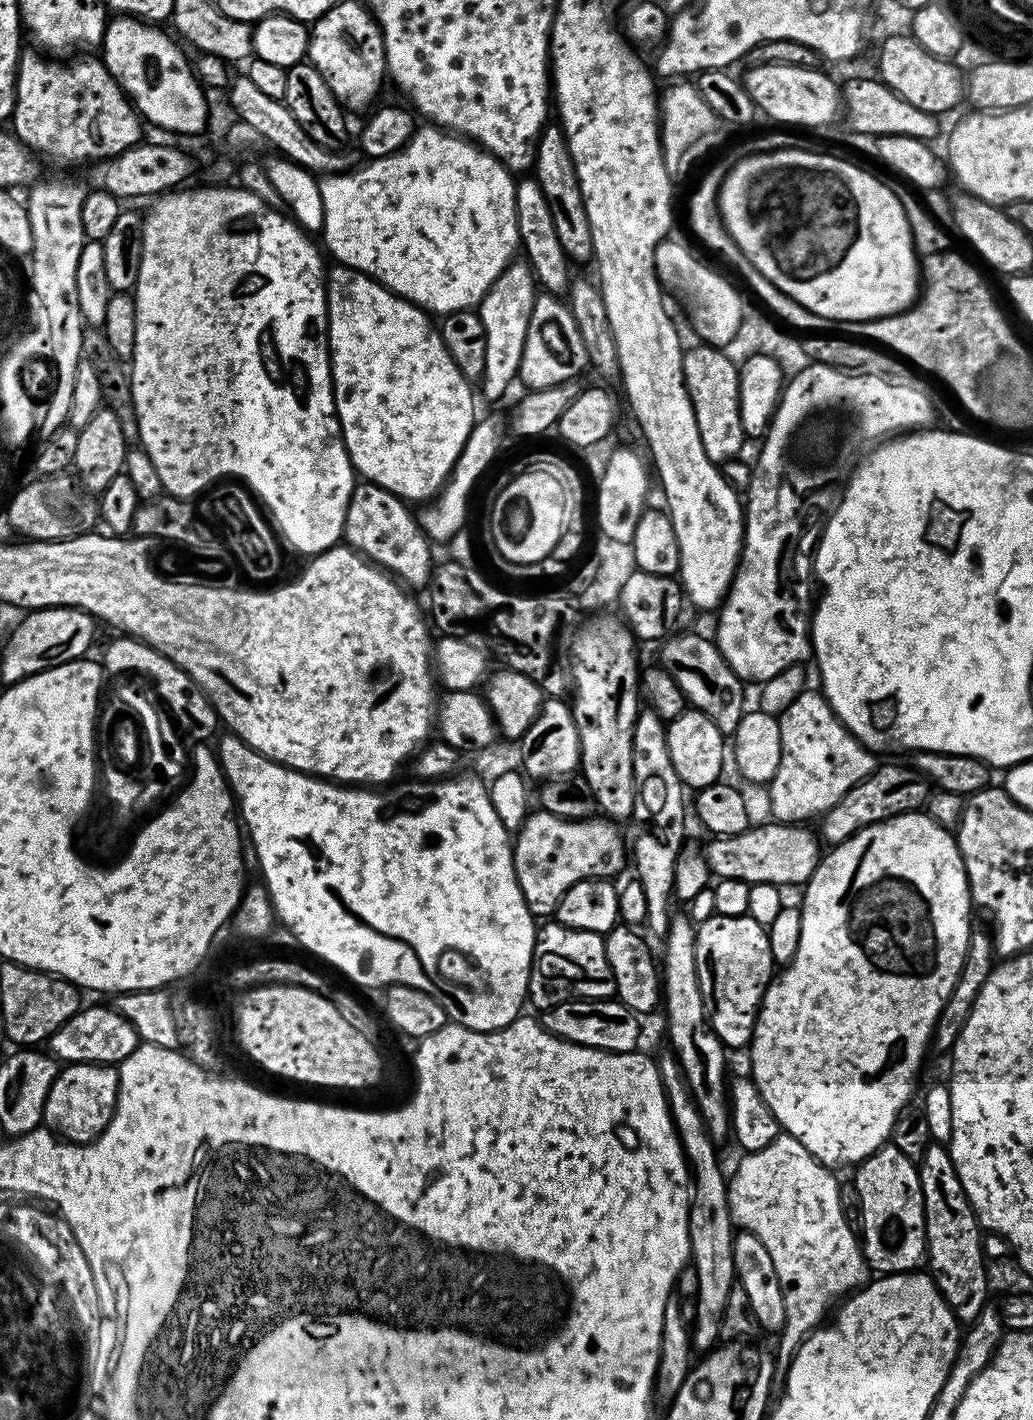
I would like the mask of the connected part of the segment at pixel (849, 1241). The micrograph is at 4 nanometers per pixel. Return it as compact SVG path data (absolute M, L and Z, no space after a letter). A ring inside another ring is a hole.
M781 1134L766 1146L766 1150L749 1152L739 1158L741 1160L736 1164L736 1173L733 1176L731 1173L727 1181L728 1209L733 1225L755 1234L758 1242L766 1246L770 1259L774 1261L774 1271L778 1274L786 1306L782 1337L784 1336L786 1343L796 1346L823 1321L820 1319L832 1303L835 1305L841 1298L847 1297L865 1283L866 1261L862 1244L857 1233L856 1236L852 1233L852 1228L844 1217L840 1188L836 1185L835 1178L828 1173L831 1171L814 1159L810 1150L802 1146L802 1142L787 1134Z

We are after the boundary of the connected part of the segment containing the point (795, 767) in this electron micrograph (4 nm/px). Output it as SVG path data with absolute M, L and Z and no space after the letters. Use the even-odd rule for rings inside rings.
M805 690L800 704L790 706L780 715L782 754L772 788L772 812L780 822L804 822L807 816L819 817L834 807L874 767L873 753L865 748L837 718L831 704L819 691ZM808 724L808 736L804 736ZM796 728L796 732L792 732Z

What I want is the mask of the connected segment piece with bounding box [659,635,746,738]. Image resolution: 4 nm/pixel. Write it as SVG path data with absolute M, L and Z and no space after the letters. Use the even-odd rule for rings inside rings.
M676 636L663 641L659 663L668 672L684 694L685 701L695 711L706 714L714 726L718 726L725 738L735 737L738 722L744 717L745 681L734 674L734 670L724 660L719 647L704 636Z

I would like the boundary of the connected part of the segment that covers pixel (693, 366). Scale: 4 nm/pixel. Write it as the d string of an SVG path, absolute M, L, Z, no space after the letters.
M699 346L684 352L684 384L688 388L688 397L694 410L694 418L698 422L698 434L702 438L702 446L706 454L714 462L728 460L740 452L746 443L744 427L740 421L740 373L737 361L727 356L727 351L716 346Z

